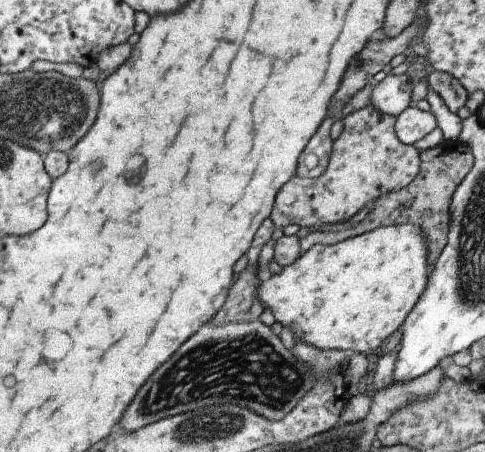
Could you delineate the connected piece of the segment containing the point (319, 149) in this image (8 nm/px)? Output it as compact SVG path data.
M336 116L324 119L321 126L317 128L317 134L307 142L305 150L301 152L301 156L297 160L297 176L304 179L314 179L325 170L332 149L329 130L336 120Z

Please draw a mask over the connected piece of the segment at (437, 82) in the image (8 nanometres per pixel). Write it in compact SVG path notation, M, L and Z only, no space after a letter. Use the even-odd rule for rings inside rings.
M429 70L428 88L437 93L444 100L444 105L453 113L464 106L468 92L463 85L449 73Z

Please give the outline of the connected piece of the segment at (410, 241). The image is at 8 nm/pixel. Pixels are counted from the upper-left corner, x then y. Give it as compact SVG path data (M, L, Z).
M413 223L384 225L330 245L313 245L303 251L277 274L262 275L254 297L267 308L276 322L289 328L292 338L319 350L335 349L346 353L369 355L393 334L407 313L420 301L428 270L426 242L420 228Z

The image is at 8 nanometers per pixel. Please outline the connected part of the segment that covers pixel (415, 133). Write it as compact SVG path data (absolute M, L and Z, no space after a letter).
M411 105L395 118L395 134L406 145L412 145L413 142L421 140L425 134L429 134L436 127L435 117L430 111L423 111Z

